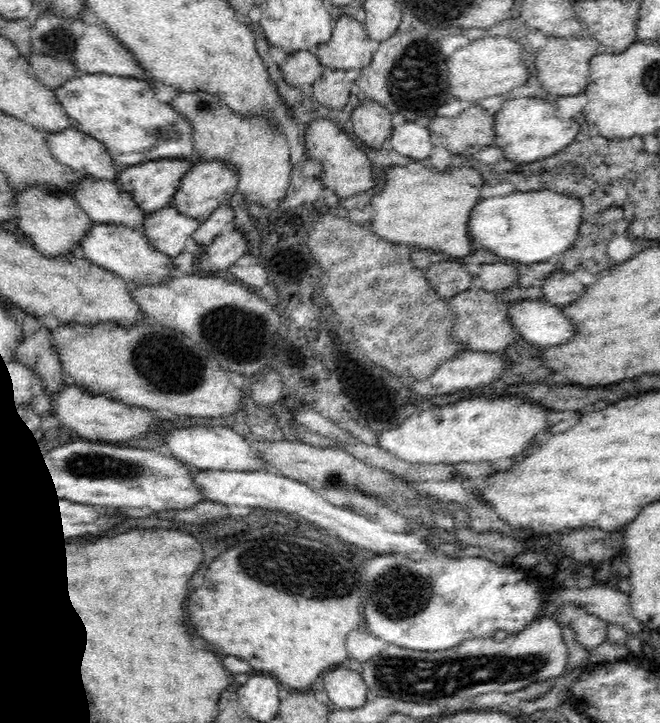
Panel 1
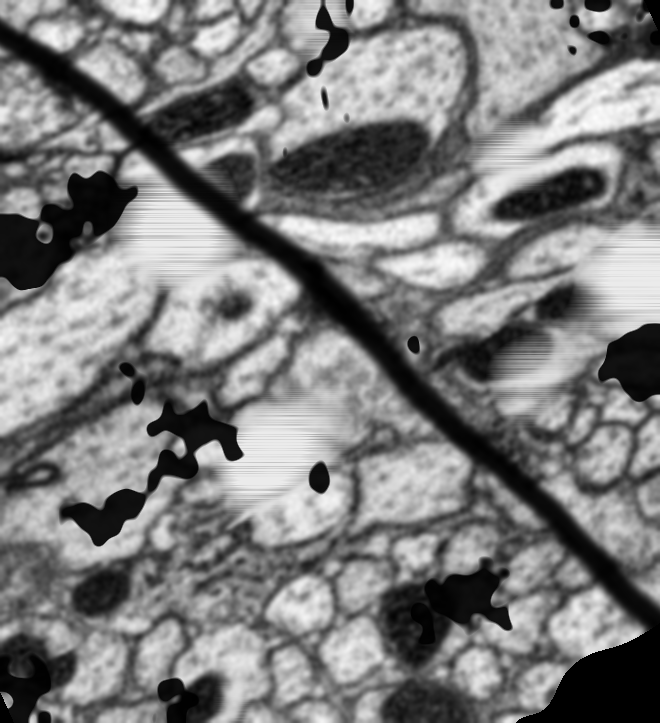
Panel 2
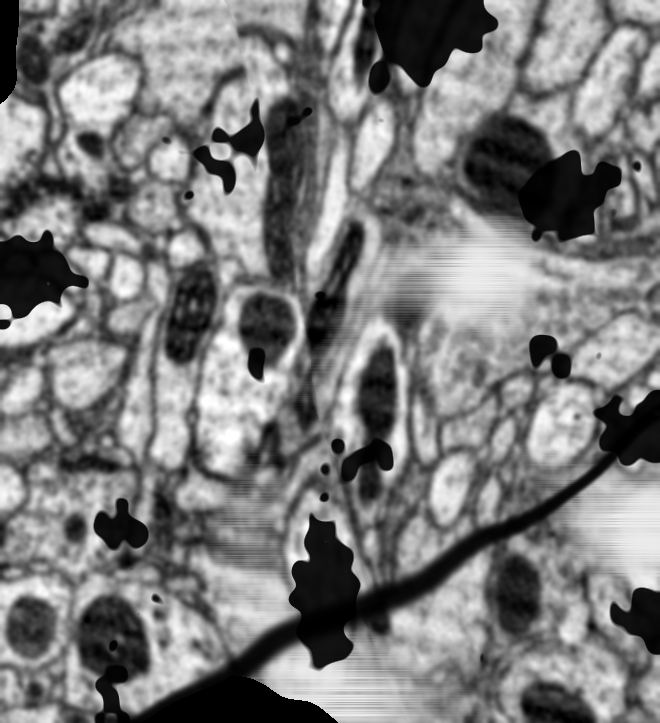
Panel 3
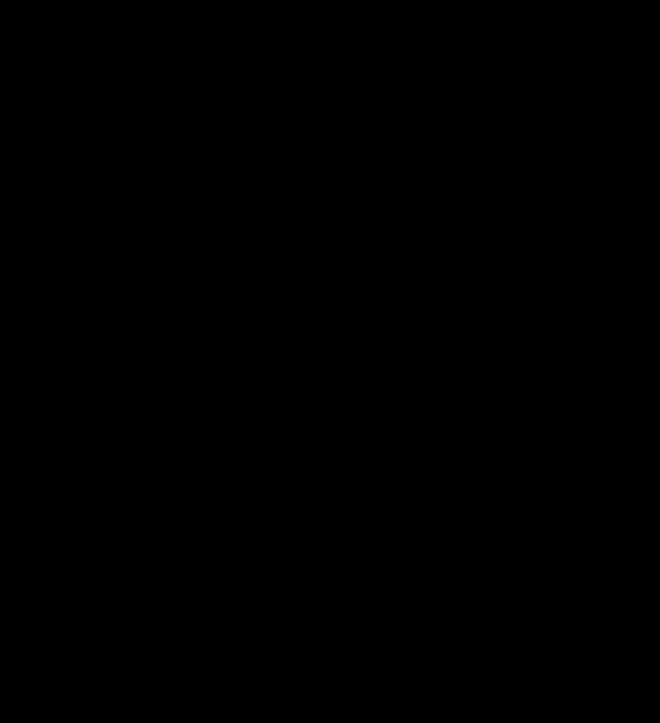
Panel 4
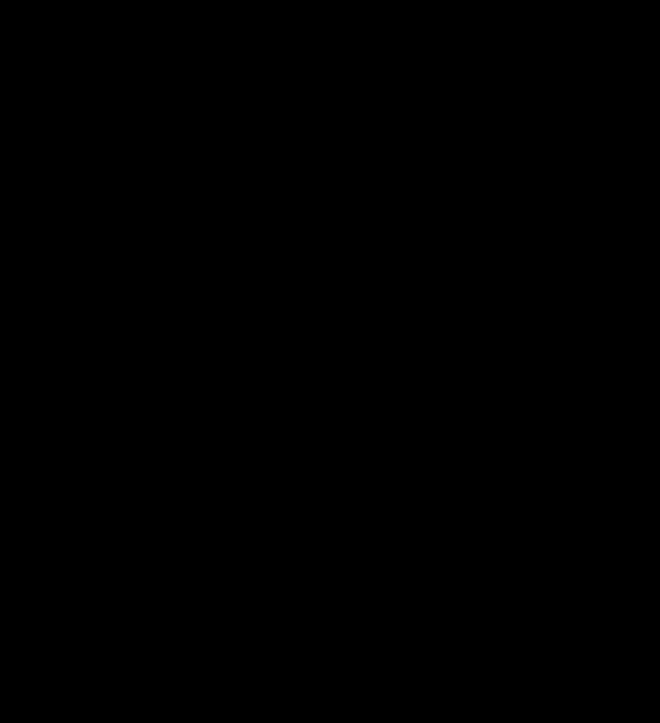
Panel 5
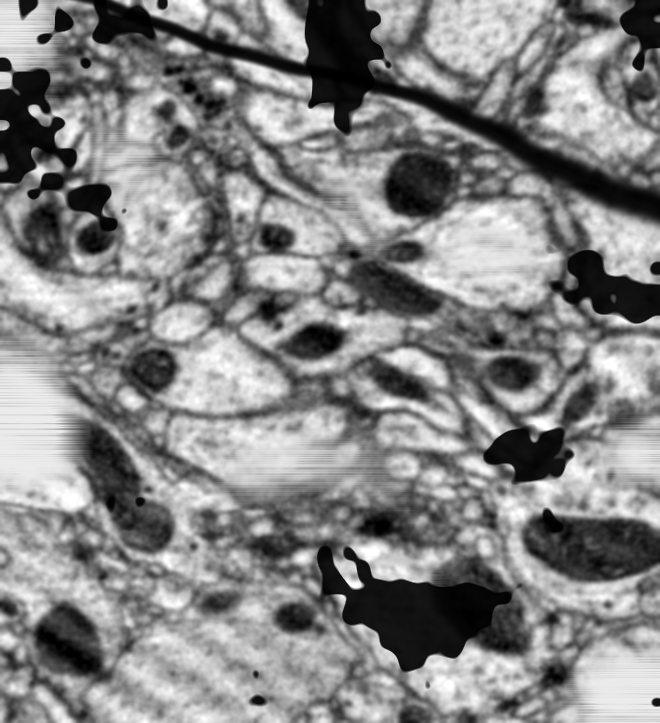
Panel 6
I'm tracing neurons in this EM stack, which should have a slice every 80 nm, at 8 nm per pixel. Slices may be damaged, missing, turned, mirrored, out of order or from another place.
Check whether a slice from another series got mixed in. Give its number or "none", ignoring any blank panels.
6

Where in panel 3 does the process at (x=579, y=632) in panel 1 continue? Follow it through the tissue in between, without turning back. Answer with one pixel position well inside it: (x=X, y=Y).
(x=198, y=492)

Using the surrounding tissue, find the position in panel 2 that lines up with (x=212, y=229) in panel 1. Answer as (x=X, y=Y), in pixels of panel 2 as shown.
(x=589, y=418)

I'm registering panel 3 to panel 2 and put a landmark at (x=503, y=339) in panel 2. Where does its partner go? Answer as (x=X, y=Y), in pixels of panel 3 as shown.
(x=498, y=153)

